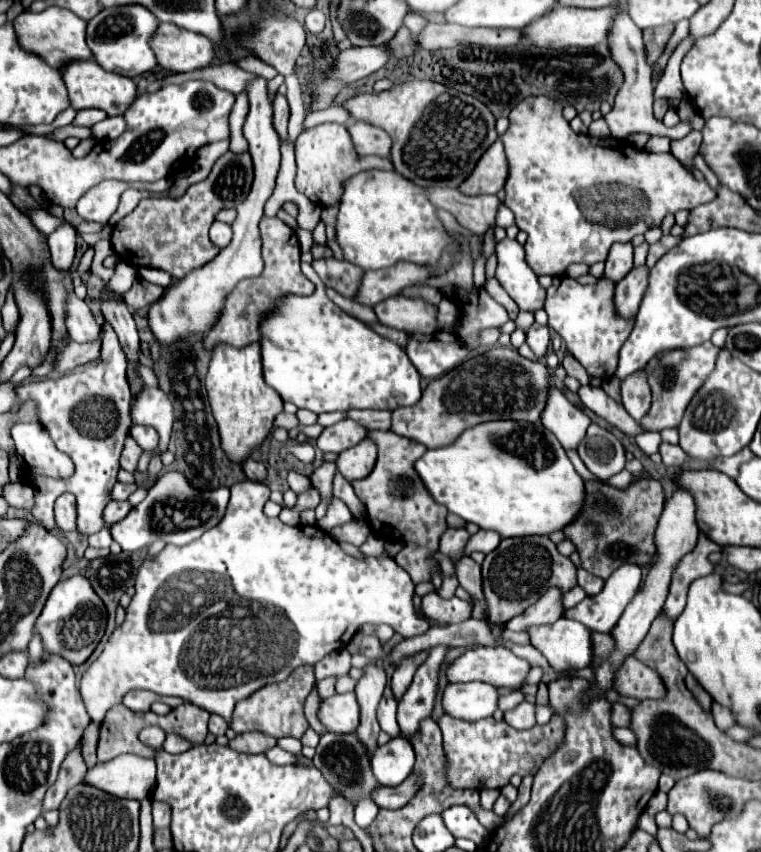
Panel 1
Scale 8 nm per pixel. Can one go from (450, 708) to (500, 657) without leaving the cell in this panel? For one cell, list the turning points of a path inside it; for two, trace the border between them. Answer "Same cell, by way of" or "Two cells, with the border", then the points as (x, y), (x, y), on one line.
Two cells, with the border (450, 683), (465, 683), (479, 681), (491, 684), (491, 686), (497, 687), (498, 689)

